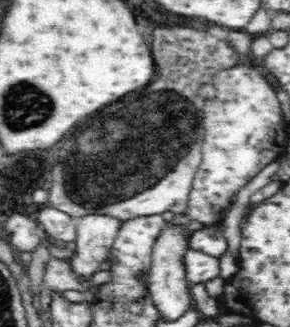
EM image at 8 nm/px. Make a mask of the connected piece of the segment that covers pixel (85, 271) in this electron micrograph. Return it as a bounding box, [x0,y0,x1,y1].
[70,214,121,278]

